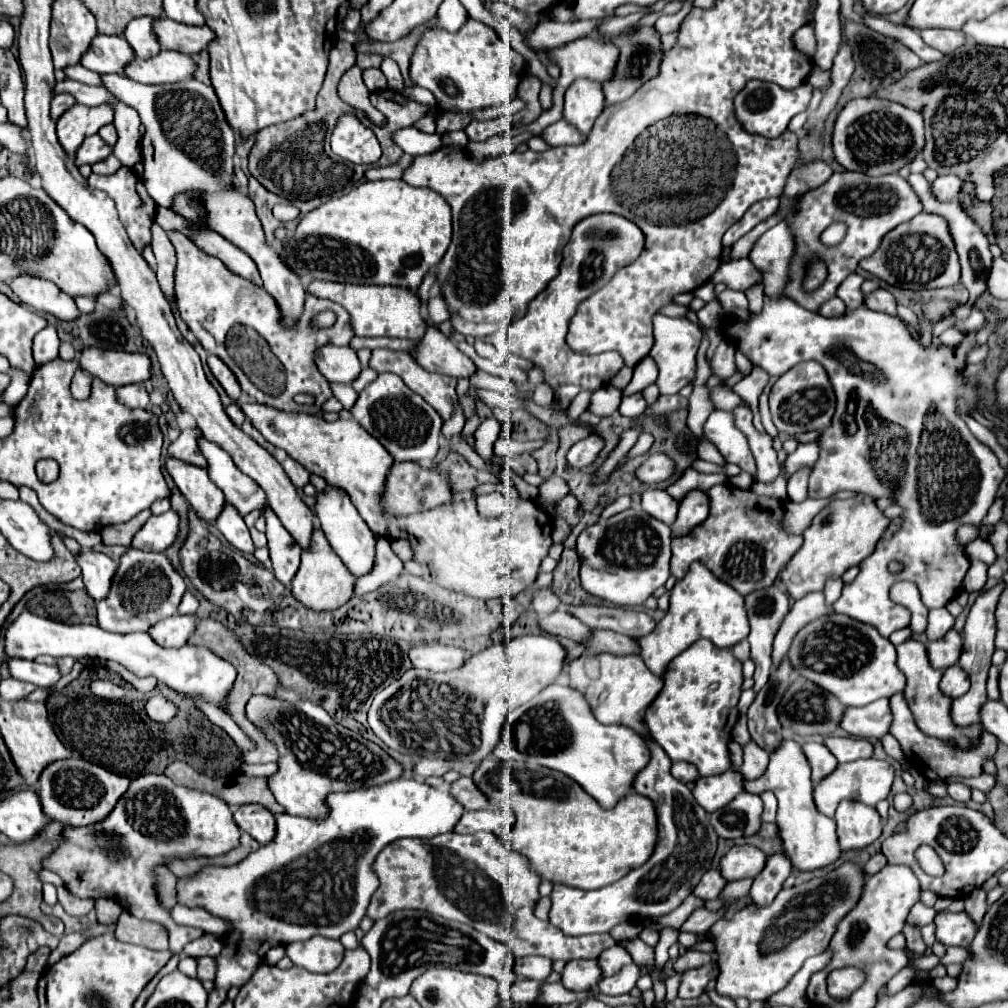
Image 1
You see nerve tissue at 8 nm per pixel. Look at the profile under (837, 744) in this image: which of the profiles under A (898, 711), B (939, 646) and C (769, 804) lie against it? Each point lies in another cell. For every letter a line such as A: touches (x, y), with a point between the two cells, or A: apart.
A: apart
B: apart
C: apart

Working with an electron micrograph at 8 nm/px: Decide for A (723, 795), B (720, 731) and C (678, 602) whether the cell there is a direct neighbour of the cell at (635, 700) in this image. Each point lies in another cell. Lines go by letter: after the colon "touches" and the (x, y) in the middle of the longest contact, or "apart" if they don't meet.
A: apart
B: touches (649, 705)
C: touches (648, 667)

